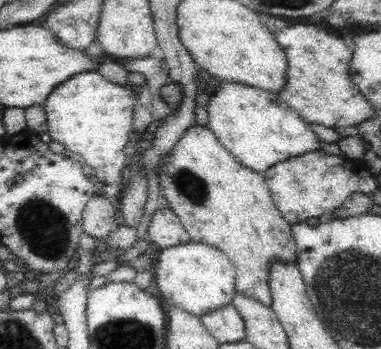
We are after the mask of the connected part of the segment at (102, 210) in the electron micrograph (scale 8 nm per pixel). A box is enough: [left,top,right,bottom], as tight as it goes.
[82,195,114,239]

